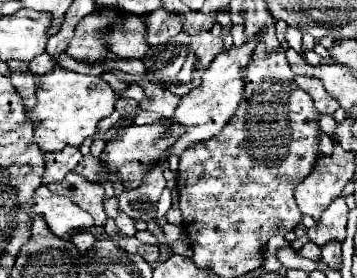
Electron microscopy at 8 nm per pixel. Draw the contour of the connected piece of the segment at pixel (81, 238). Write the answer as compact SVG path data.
M81 231L81 233L75 233L71 241L79 247L79 251L83 251L83 253L85 253L85 251L89 251L89 249L95 245L95 241L97 241L97 239L95 239L89 231Z

